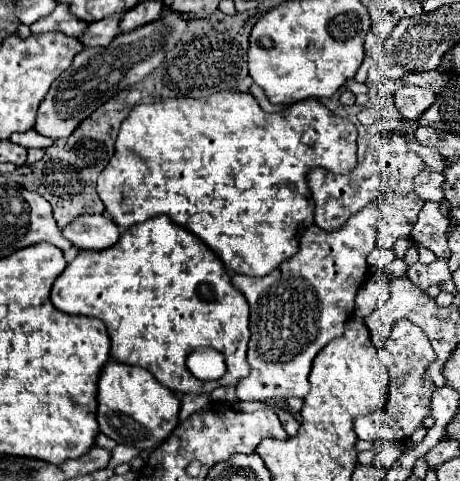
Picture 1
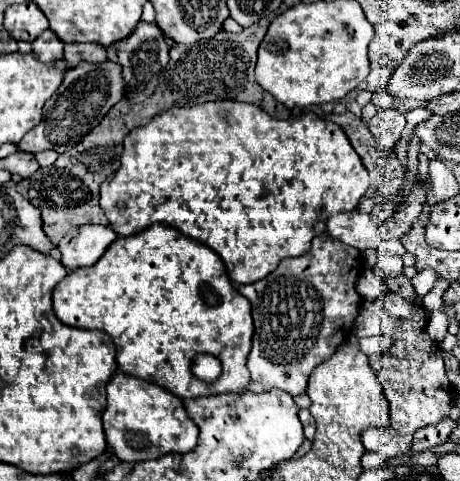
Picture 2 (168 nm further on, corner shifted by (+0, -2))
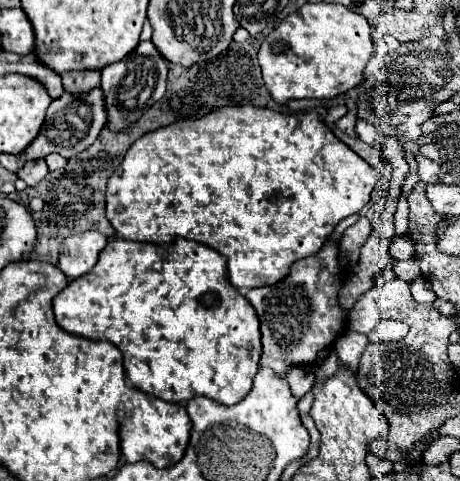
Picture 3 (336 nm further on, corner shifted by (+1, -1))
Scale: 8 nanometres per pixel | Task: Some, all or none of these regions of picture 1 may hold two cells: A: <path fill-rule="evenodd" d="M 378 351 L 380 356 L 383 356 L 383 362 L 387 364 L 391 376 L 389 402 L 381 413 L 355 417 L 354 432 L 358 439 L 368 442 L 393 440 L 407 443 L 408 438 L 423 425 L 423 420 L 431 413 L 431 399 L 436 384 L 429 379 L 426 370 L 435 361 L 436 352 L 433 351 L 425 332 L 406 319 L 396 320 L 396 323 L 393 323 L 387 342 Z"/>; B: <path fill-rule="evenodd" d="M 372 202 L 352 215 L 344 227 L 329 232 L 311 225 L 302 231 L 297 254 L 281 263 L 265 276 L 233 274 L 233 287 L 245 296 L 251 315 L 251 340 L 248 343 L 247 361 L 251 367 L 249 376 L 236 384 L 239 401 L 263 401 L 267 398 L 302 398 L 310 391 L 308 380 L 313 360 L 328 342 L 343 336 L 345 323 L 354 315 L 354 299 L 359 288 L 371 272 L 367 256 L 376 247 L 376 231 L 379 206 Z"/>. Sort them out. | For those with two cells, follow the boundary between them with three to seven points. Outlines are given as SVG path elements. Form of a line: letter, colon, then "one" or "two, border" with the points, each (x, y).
A: one
B: one

